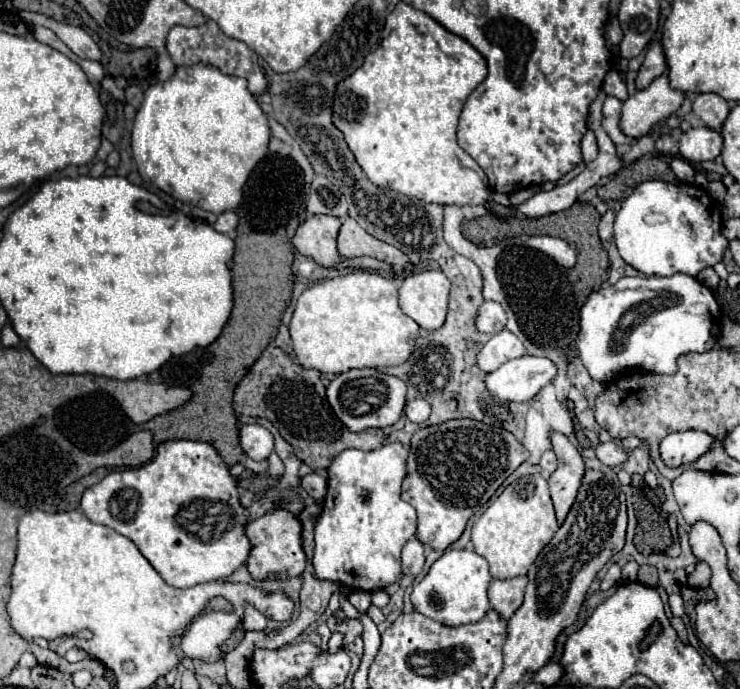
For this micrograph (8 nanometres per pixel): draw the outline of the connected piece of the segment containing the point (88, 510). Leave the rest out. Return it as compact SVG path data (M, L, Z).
M160 442L150 462L110 472L98 484L90 486L80 498L80 508L90 522L104 524L130 538L144 558L154 566L154 570L164 578L164 582L174 588L190 588L202 582L228 578L246 564L252 548L246 536L250 512L240 504L238 480L230 474L226 462L210 442Z

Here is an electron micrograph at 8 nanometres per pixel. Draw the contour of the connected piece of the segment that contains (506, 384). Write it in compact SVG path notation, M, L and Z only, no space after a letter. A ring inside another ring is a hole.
M524 354L486 376L486 388L500 400L530 402L556 376L556 364L546 356Z

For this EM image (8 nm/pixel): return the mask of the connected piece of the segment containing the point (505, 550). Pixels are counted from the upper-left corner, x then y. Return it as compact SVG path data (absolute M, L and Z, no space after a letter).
M540 474L522 476L520 482L512 482L504 492L486 508L486 512L472 526L474 550L490 564L494 578L514 578L528 572L540 550L552 540L558 530L558 520L550 500L546 478Z

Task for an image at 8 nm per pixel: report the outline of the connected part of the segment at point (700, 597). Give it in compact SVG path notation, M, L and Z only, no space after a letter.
M682 586L682 598L684 598L688 614L694 614L694 608L696 608L698 602L714 600L714 592L710 588L706 588L706 590L694 590L690 586Z

